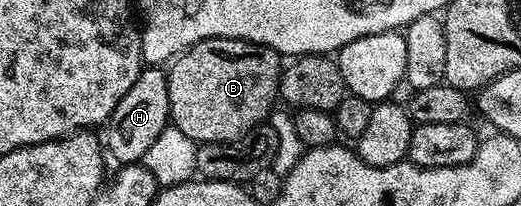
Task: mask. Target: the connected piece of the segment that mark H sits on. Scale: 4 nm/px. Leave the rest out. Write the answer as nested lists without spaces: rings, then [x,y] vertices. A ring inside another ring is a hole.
[[[157,66],[144,67],[143,71],[138,74],[137,80],[133,82],[133,86],[118,102],[117,108],[114,109],[106,123],[105,148],[108,155],[110,157],[112,155],[117,160],[116,163],[120,165],[134,165],[142,161],[145,152],[168,126],[169,121],[166,71]]]

